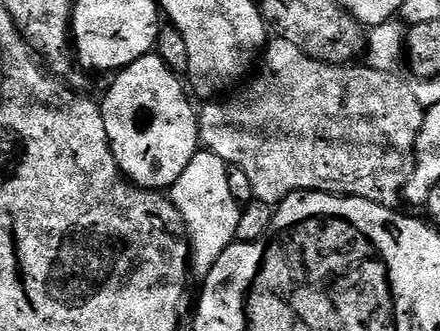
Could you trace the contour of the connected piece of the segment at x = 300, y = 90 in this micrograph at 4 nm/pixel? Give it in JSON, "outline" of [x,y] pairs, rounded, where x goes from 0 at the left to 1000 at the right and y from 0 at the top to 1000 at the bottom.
{"outline":[[[623,118],[607,133],[600,151],[600,169],[591,184],[591,205],[584,211],[586,236],[580,239],[577,248],[570,251],[568,260],[561,263],[559,272],[552,275],[543,293],[532,293],[525,305],[505,305],[514,299],[486,299],[475,311],[461,314],[468,317],[461,329],[455,329],[450,341],[450,423],[457,429],[461,441],[475,459],[489,462],[500,483],[514,489],[516,502],[543,511],[545,517],[555,517],[555,529],[564,529],[564,544],[573,553],[573,577],[577,580],[580,598],[589,607],[598,607],[600,613],[609,613],[618,625],[630,622],[634,613],[648,601],[659,583],[764,583],[770,595],[825,595],[827,601],[836,601],[839,607],[852,607],[855,613],[864,613],[866,619],[882,619],[889,625],[902,622],[909,607],[909,598],[916,592],[923,556],[927,553],[927,541],[936,529],[936,517],[941,514],[941,447],[945,444],[945,420],[955,408],[955,384],[959,381],[959,356],[964,350],[964,332],[959,317],[945,299],[945,287],[941,284],[941,272],[936,266],[934,248],[923,248],[918,236],[905,233],[907,224],[902,218],[884,221],[882,215],[855,215],[852,208],[834,208],[830,193],[823,190],[798,190],[791,196],[748,196],[745,190],[736,190],[734,184],[720,184],[718,178],[709,178],[698,160],[691,154],[682,154],[682,142],[673,142],[673,130],[655,130],[652,124],[643,124],[639,118]]]}

